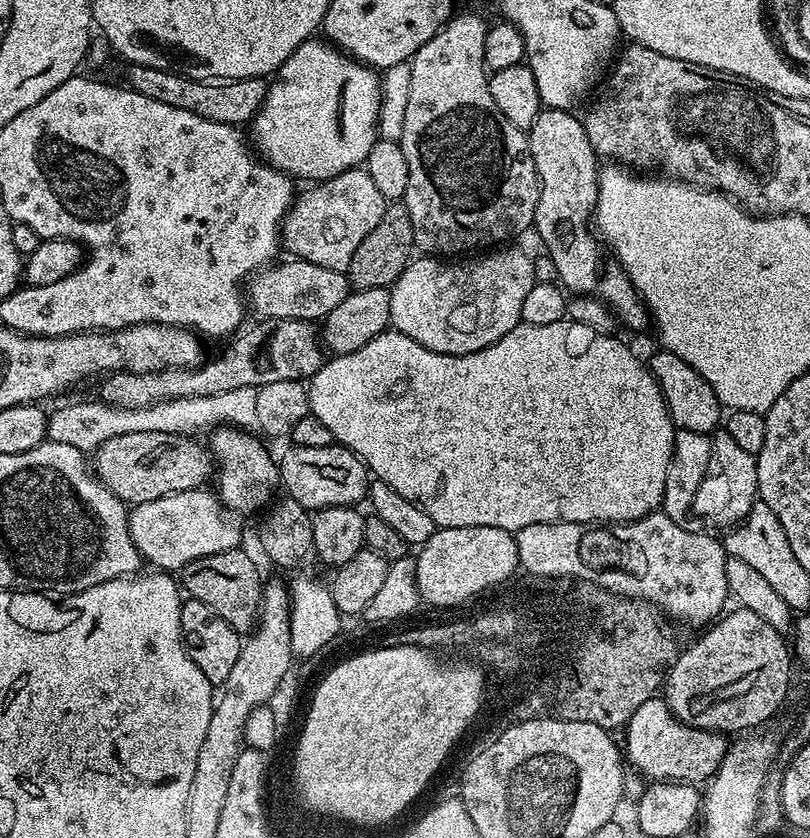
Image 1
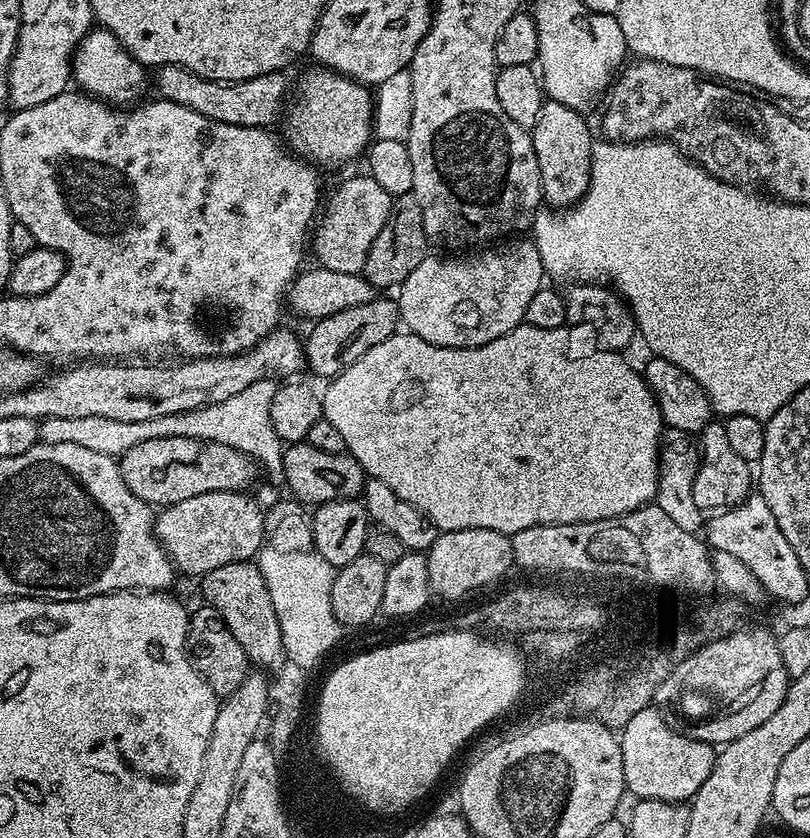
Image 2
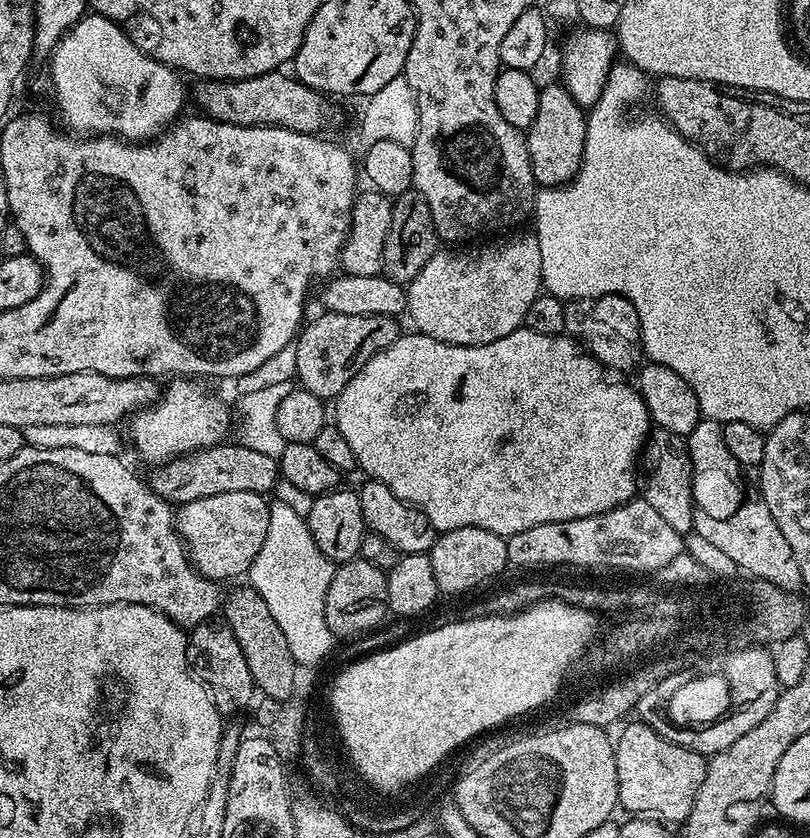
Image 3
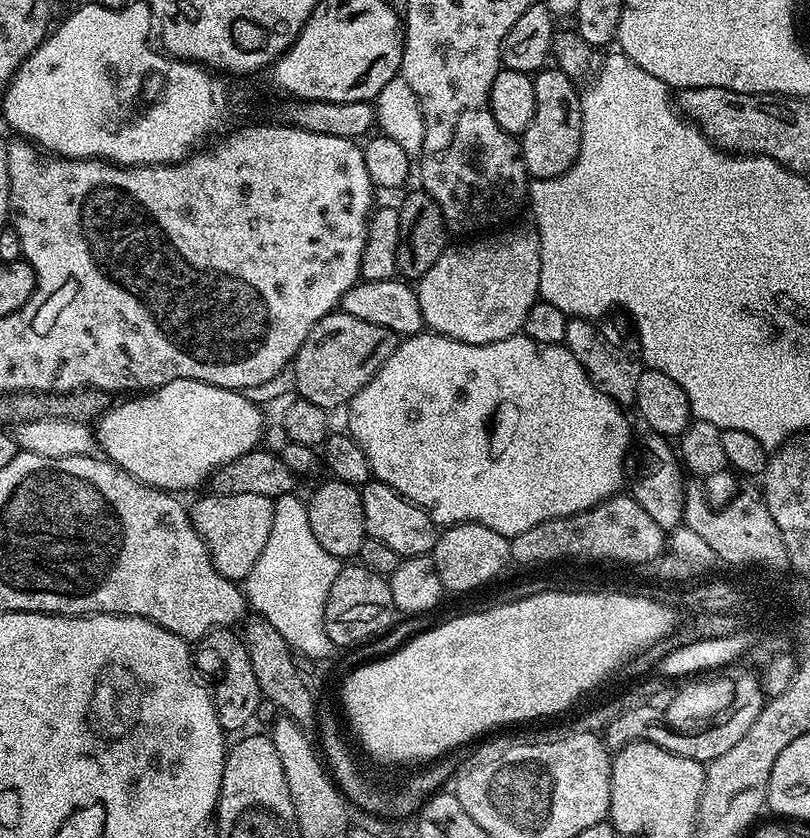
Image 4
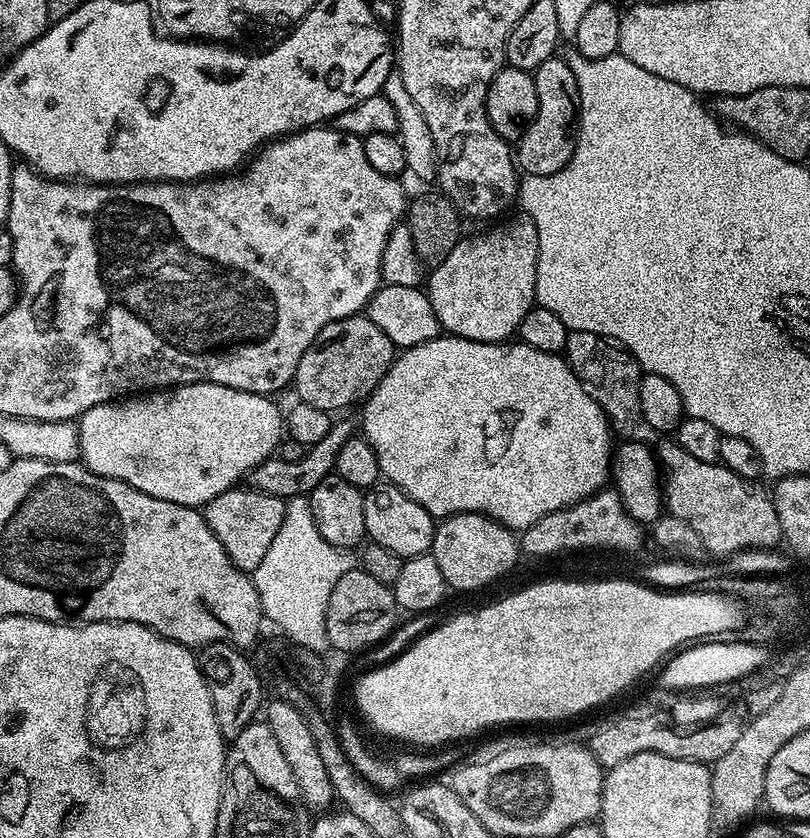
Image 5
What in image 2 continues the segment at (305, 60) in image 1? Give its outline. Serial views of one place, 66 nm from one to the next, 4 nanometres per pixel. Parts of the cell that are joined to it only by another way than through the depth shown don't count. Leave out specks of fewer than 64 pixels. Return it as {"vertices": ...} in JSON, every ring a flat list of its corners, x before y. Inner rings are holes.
{"vertices":[[312,66,297,84,295,81,294,96,295,92,296,105,287,109,286,120,288,116,287,143,297,156,316,166,344,164,367,149,374,136,374,96,365,85,323,67]]}

